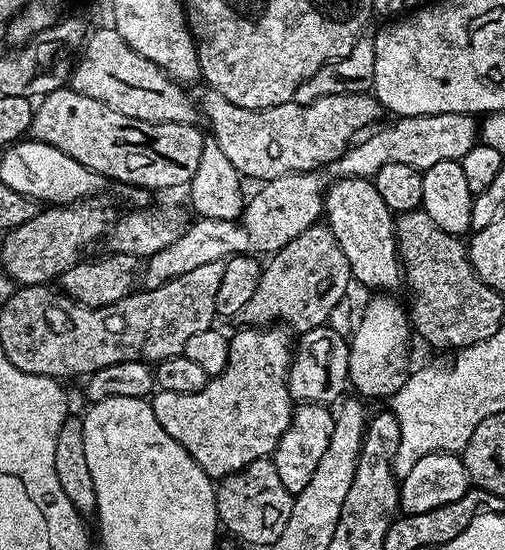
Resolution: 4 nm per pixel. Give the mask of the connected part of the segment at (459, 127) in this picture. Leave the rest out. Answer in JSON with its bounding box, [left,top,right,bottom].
[331,115,478,179]

